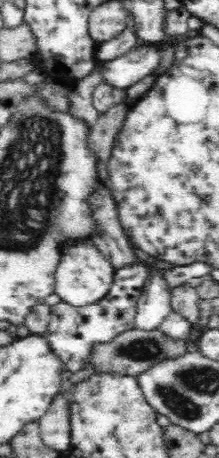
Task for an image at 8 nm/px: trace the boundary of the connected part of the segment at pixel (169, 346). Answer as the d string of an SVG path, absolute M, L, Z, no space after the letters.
M136 328L118 335L110 343L100 343L94 345L94 351L85 363L93 363L98 368L98 372L118 372L123 375L138 376L144 371L148 371L152 365L166 361L166 359L176 359L186 353L195 350L195 344L191 340L174 340L168 338L166 334L159 330L140 331Z

